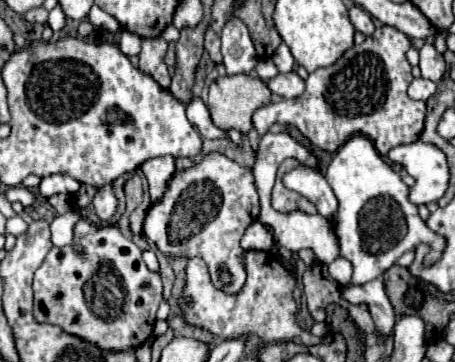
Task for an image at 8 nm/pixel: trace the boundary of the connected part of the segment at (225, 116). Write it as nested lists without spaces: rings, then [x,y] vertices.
[[[220,76],[210,84],[210,96],[208,96],[208,110],[212,116],[214,126],[222,130],[238,130],[238,132],[248,132],[252,130],[252,114],[270,102],[270,90],[268,86],[254,76]]]

